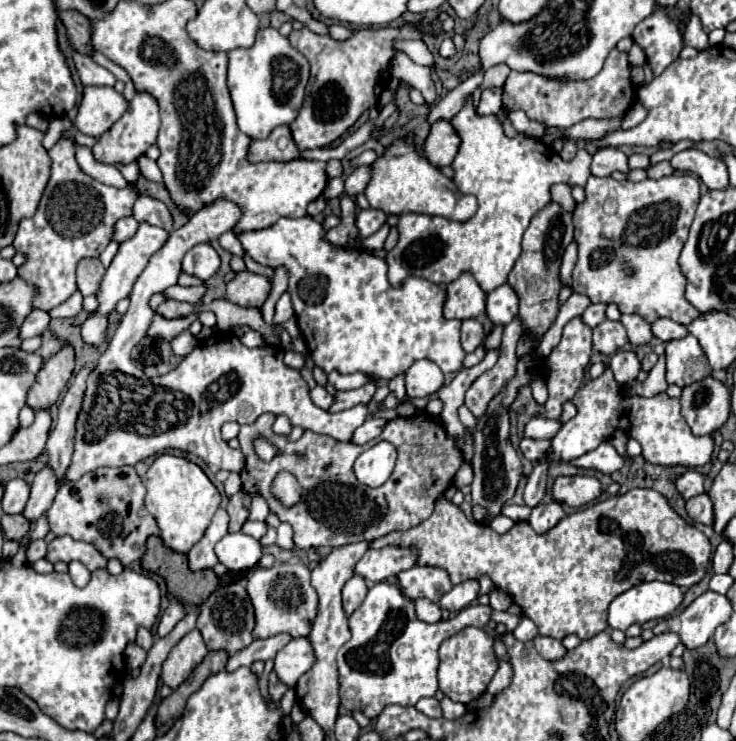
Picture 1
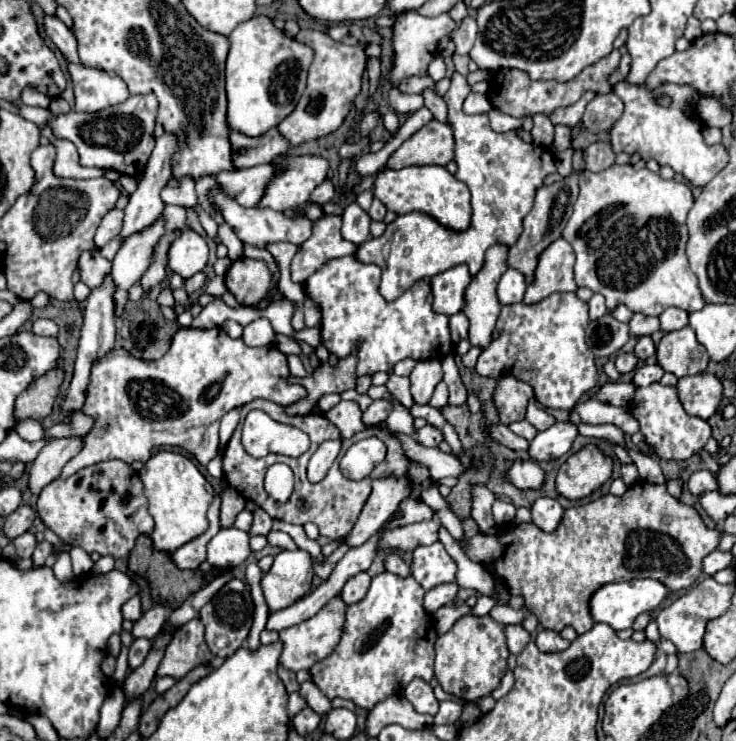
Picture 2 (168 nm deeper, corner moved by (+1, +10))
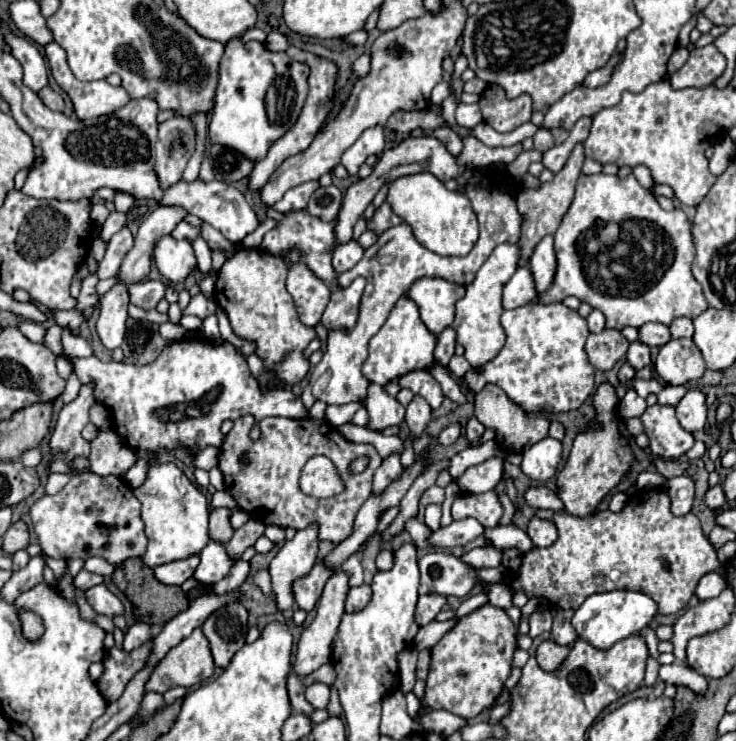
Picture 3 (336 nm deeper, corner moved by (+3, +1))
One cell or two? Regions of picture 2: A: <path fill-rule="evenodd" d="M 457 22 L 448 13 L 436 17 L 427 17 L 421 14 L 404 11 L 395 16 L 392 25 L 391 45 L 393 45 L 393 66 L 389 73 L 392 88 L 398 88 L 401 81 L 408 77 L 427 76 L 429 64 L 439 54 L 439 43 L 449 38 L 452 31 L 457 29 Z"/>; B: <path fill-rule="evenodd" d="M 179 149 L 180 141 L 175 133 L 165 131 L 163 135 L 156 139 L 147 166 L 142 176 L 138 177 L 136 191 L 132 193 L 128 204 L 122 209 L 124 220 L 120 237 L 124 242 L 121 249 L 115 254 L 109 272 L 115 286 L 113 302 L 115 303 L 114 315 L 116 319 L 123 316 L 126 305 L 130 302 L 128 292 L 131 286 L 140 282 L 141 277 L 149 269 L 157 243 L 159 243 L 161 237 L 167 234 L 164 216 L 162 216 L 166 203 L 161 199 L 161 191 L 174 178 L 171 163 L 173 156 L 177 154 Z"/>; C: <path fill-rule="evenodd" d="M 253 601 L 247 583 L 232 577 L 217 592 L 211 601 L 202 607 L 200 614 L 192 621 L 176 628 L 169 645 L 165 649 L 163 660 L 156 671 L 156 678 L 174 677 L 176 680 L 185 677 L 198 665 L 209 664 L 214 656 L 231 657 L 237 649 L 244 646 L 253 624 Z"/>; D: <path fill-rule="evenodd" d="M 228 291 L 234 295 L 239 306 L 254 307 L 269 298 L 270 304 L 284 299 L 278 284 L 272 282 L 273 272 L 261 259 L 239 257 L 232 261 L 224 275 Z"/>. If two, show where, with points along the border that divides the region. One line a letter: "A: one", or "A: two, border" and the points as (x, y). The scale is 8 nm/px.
A: one
B: two, border (161, 216), (141, 230), (133, 232), (124, 240)
C: two, border (199, 617), (203, 626), (205, 642), (208, 649), (214, 655)
D: one

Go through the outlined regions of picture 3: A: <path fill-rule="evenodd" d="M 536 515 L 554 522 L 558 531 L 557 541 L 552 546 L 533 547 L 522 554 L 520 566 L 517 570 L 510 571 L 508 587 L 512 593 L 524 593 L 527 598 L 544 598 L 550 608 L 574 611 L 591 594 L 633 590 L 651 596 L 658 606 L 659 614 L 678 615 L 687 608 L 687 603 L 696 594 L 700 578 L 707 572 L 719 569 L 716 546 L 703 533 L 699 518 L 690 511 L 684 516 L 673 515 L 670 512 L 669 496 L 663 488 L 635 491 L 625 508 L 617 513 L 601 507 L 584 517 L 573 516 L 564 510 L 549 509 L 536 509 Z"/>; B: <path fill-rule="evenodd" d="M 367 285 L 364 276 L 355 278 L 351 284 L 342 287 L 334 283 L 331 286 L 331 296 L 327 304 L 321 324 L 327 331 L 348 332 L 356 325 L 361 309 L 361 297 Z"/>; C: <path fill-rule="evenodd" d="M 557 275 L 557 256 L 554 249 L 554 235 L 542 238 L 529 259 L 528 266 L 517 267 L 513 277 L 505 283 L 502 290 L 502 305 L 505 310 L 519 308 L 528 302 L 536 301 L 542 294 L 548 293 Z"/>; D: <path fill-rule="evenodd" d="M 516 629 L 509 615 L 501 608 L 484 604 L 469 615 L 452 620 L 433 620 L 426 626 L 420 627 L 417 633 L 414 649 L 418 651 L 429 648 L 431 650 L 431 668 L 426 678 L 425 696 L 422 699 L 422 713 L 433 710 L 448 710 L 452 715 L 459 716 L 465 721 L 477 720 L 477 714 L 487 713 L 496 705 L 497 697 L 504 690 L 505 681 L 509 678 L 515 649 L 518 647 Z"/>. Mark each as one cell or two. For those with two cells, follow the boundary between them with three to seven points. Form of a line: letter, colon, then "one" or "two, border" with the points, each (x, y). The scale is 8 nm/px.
A: one
B: one
C: two, border (528, 266), (534, 290), (538, 296)
D: two, border (458, 618), (450, 630), (430, 649)

